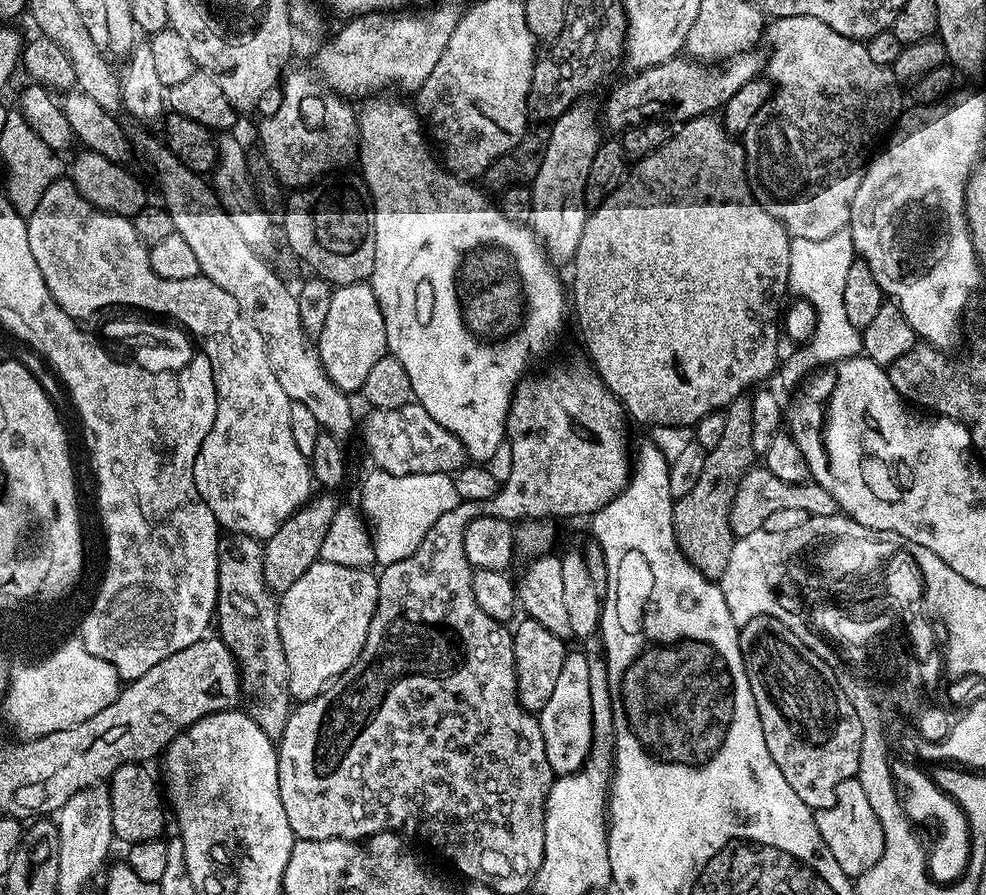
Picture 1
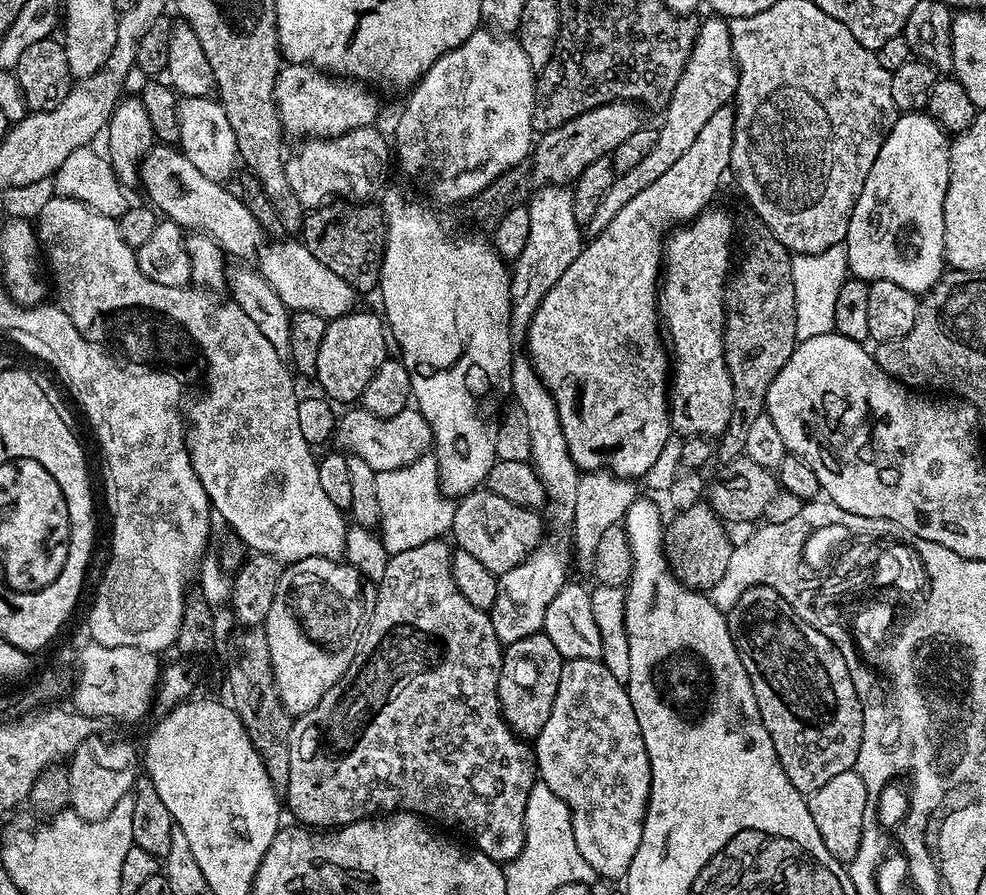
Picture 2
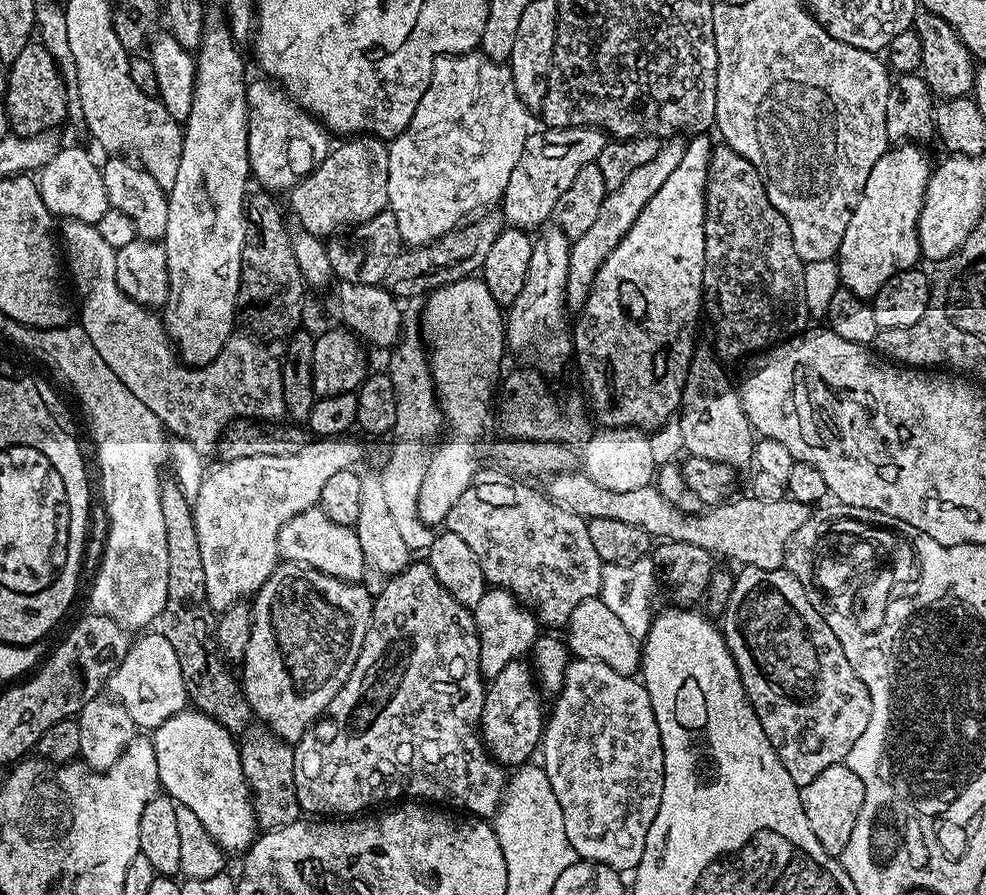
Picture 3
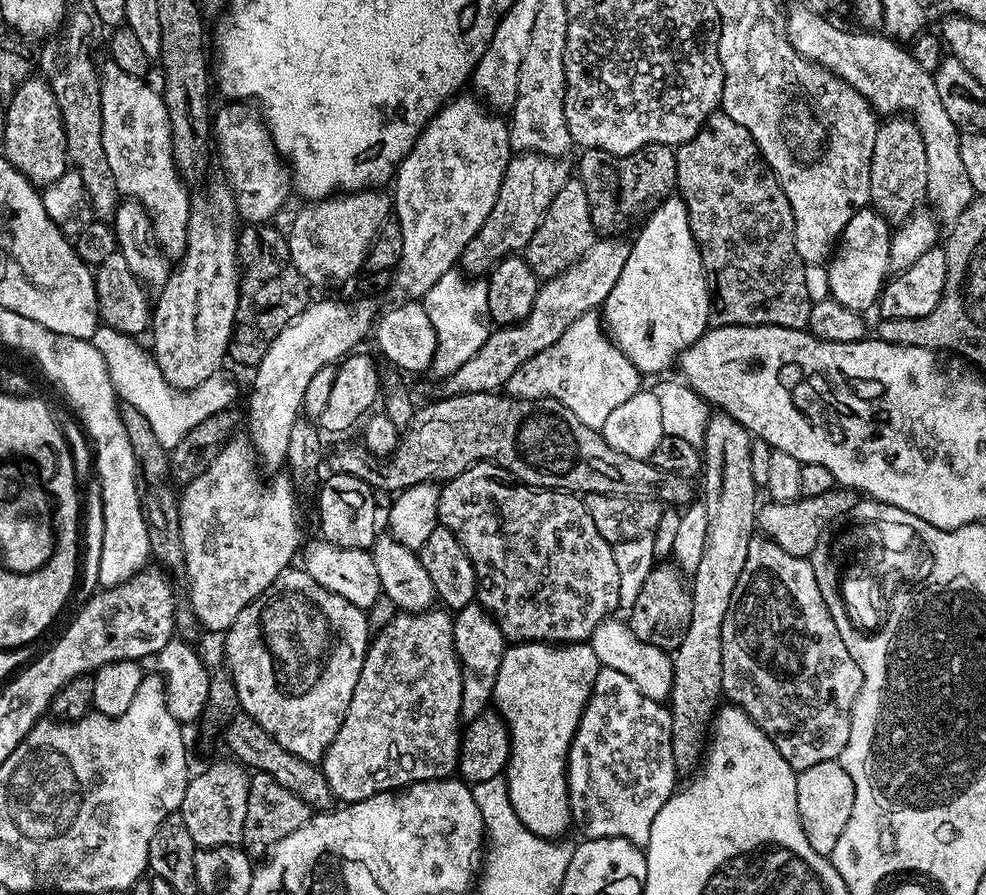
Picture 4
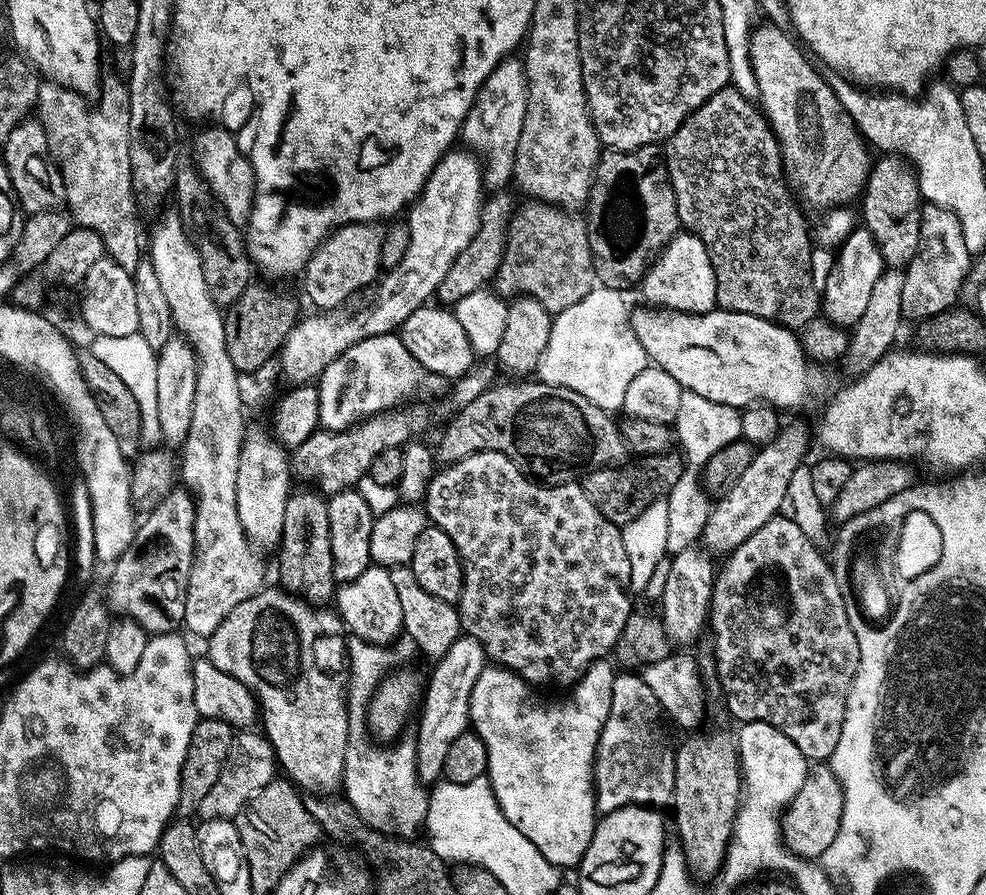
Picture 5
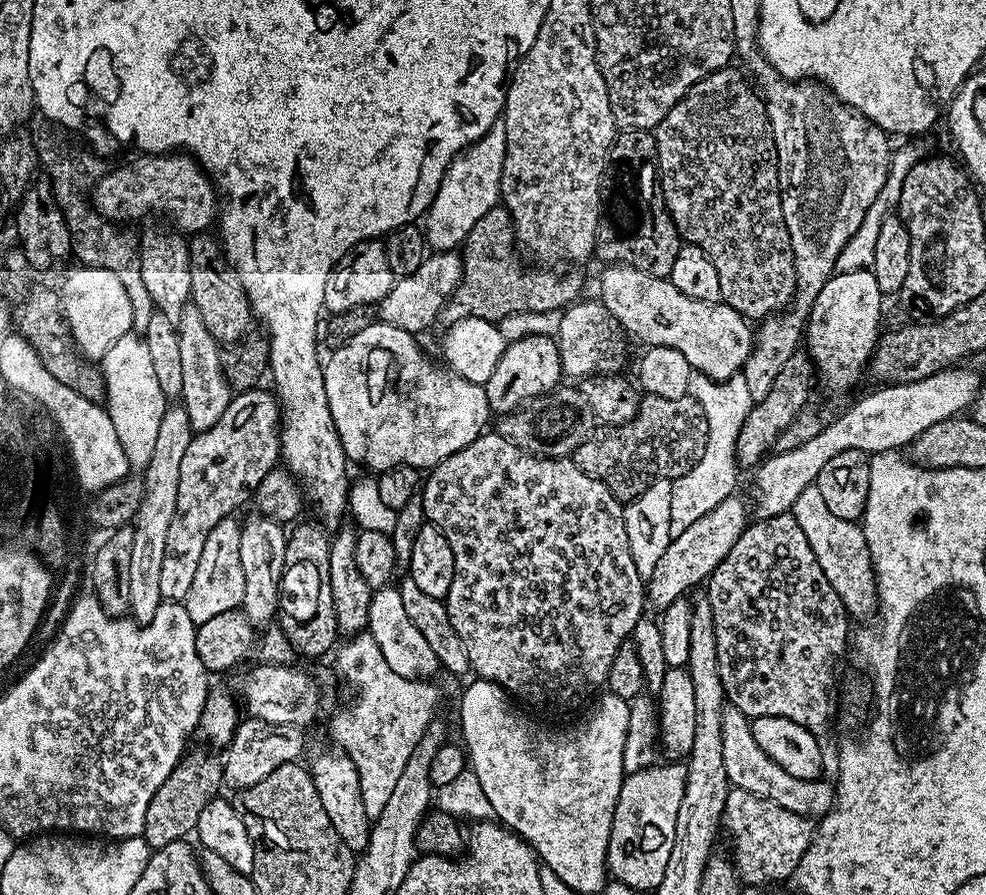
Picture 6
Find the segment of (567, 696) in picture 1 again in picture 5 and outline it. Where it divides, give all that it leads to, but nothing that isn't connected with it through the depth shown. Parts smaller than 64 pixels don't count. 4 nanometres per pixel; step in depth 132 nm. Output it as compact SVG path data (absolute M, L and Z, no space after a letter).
M632 670L617 674L614 698L610 698L610 714L602 726L592 767L597 813L613 812L631 804L671 805L676 754L673 745L668 745L668 736L660 718L662 711L658 699L642 676Z

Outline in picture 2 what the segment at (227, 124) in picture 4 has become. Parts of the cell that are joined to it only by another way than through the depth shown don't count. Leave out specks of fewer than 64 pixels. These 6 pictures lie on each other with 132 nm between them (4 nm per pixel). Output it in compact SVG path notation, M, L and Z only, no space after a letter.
M285 63L274 86L278 118L288 138L327 138L373 127L377 123L380 104L372 92L375 91L363 83L351 78L337 78L310 64Z

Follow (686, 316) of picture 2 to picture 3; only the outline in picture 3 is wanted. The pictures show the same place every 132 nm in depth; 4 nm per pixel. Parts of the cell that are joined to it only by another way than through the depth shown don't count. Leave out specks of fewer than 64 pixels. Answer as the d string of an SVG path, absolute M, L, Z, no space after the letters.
M697 351L688 367L688 377L678 409L683 451L698 458L710 458L710 462L722 462L731 468L743 470L747 464L749 466L753 463L753 452L756 449L752 423L744 413L737 385L731 384L724 373L725 365L709 352Z

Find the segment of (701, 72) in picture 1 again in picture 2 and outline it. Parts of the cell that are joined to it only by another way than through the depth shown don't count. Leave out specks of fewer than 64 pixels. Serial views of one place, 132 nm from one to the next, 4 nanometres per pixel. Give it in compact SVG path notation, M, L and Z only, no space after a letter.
M616 100L612 104L586 110L586 114L578 114L578 118L543 133L535 141L530 153L531 179L540 186L571 185L582 174L582 170L590 166L590 162L608 156L642 126L639 111L641 109L635 103Z

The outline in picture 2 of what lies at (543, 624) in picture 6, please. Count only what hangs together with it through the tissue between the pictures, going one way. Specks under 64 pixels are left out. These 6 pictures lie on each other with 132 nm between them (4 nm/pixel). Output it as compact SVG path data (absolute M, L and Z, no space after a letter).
M484 486L459 497L455 505L450 529L450 536L456 539L455 547L478 558L478 562L482 562L482 566L486 566L486 570L491 572L499 574L514 570L514 566L521 564L545 539L546 524L539 511L508 502L498 494L489 492Z

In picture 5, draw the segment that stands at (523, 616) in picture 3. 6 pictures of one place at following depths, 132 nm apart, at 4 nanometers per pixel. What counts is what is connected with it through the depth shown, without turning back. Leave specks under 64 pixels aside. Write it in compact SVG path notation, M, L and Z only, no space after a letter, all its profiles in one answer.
M462 634L454 642L454 646L450 646L450 650L446 650L446 654L433 664L436 665L432 668L432 677L429 680L427 677L414 730L417 778L419 783L425 786L435 784L443 777L446 754L454 738L469 731L470 692L474 690L474 682L478 682L478 674L482 674L486 667L486 657L475 638Z

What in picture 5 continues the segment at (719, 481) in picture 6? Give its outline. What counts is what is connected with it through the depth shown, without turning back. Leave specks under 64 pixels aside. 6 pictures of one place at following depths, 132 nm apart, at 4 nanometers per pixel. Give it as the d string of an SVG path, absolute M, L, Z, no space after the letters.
M681 391L678 414L674 421L674 436L678 444L681 444L679 447L682 449L686 467L682 478L674 482L666 497L666 550L669 554L693 547L693 544L703 537L710 511L710 496L704 491L698 473L710 458L714 458L714 454L718 454L718 450L722 450L722 446L741 439L740 414L741 409L731 408L722 402L710 402L710 398L702 398L702 394Z

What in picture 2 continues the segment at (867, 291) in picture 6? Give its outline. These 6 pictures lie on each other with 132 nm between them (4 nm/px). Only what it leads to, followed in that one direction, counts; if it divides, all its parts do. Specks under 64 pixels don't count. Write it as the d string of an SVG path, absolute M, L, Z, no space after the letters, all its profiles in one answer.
M923 111L897 115L890 134L884 139L874 166L862 186L862 194L852 211L846 247L848 270L855 279L898 282L917 294L932 291L946 271L944 259L944 203L950 178L950 136L938 121Z

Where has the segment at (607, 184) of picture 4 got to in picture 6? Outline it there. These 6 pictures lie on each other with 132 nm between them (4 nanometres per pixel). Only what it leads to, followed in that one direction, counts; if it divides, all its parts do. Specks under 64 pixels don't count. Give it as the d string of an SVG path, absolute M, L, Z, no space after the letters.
M648 130L621 131L612 143L608 158L610 183L606 188L606 204L612 207L616 228L602 226L596 231L595 259L604 260L605 265L629 264L651 276L671 277L682 241L668 207L664 205L653 133Z

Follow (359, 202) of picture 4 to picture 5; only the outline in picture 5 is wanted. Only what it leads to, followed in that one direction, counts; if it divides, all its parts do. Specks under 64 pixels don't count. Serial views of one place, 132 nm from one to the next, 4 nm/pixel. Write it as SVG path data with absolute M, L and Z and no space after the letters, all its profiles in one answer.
M380 222L343 224L340 228L332 229L332 233L312 252L302 273L304 292L313 304L313 309L339 309L354 290L377 283L382 272L380 255L384 230L385 225Z

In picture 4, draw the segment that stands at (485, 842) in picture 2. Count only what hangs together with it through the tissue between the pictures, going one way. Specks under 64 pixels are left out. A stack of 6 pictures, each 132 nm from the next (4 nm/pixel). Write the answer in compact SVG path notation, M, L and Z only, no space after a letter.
M436 606L427 612L397 611L392 621L371 637L368 653L362 662L362 674L358 674L358 686L354 686L354 698L350 698L350 706L346 710L346 718L342 718L342 726L338 726L338 734L326 750L322 761L322 771L333 797L340 802L365 800L379 792L391 792L397 788L407 788L423 780L446 780L457 771L456 763L460 757L460 737L462 735L460 707L462 706L462 670L460 659L454 646L452 633L453 617L443 607Z

